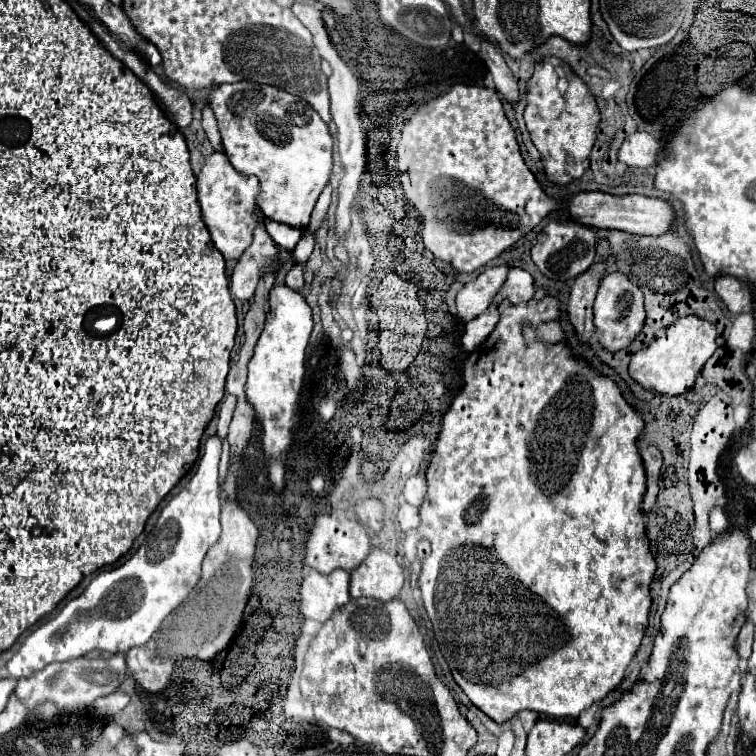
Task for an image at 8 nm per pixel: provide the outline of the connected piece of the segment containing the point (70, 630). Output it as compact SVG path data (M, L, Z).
M210 437L198 471L190 483L168 501L138 551L124 565L98 573L82 595L70 599L56 617L36 627L8 661L12 677L30 677L48 663L78 659L94 649L126 653L152 637L164 617L170 615L194 589L200 579L202 559L220 537L220 451L222 443L218 437Z

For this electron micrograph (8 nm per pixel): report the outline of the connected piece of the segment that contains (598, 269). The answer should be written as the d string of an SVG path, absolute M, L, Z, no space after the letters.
M594 263L586 275L580 275L574 279L572 283L572 291L570 291L570 299L566 305L566 313L568 313L568 321L574 327L574 333L578 337L578 341L584 345L590 341L592 331L594 331L594 323L592 323L592 303L596 299L596 291L602 279L602 273L606 269L606 263Z

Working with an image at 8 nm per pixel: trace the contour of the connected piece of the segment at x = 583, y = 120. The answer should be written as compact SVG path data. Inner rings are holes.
M546 57L536 65L534 75L528 81L528 107L524 111L524 121L532 143L542 155L548 181L566 187L568 183L580 179L584 173L584 161L590 157L596 141L600 113L590 89L562 60Z

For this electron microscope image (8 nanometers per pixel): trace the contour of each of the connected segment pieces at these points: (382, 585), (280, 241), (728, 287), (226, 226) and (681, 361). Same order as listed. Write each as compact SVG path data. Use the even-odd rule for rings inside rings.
M372 549L368 559L350 573L350 597L370 597L376 601L392 601L404 583L404 571L396 557L382 549Z
M264 219L264 223L266 223L266 231L272 237L272 241L278 247L282 247L284 251L288 251L290 257L292 257L292 251L296 247L298 239L302 237L302 229L296 229L296 227L290 227L290 225L282 225L282 223L276 223L276 221L268 221L268 219Z
M722 275L714 283L714 291L732 315L752 311L750 291L748 291L748 287L744 287L744 283L740 283L740 279L732 279L730 275Z
M214 151L210 157L206 157L202 173L198 175L198 201L212 241L224 259L238 259L252 243L252 231L258 221L254 217L256 191L260 191L258 179L236 173L224 153Z
M696 315L682 317L666 329L664 337L656 339L650 347L632 355L628 373L644 389L650 389L662 395L682 395L694 385L704 363L712 357L716 349L714 339L716 339L716 327L712 323L698 319Z

